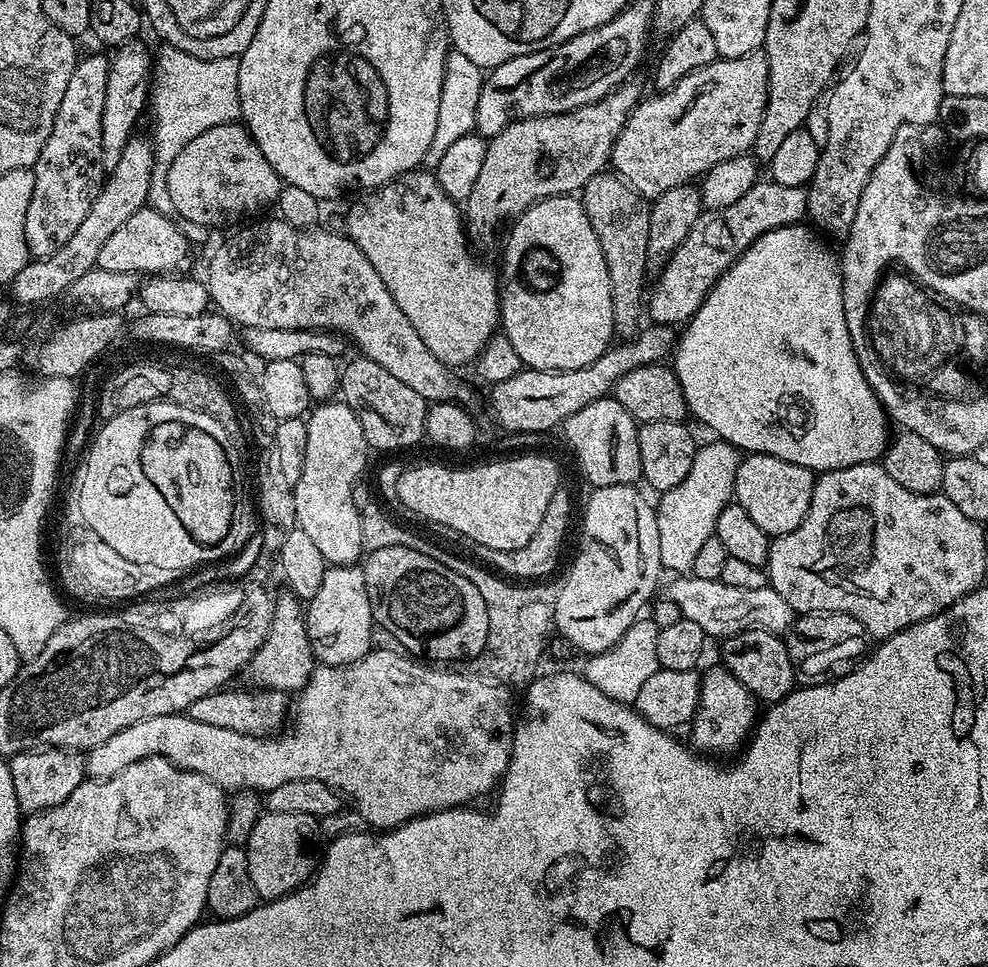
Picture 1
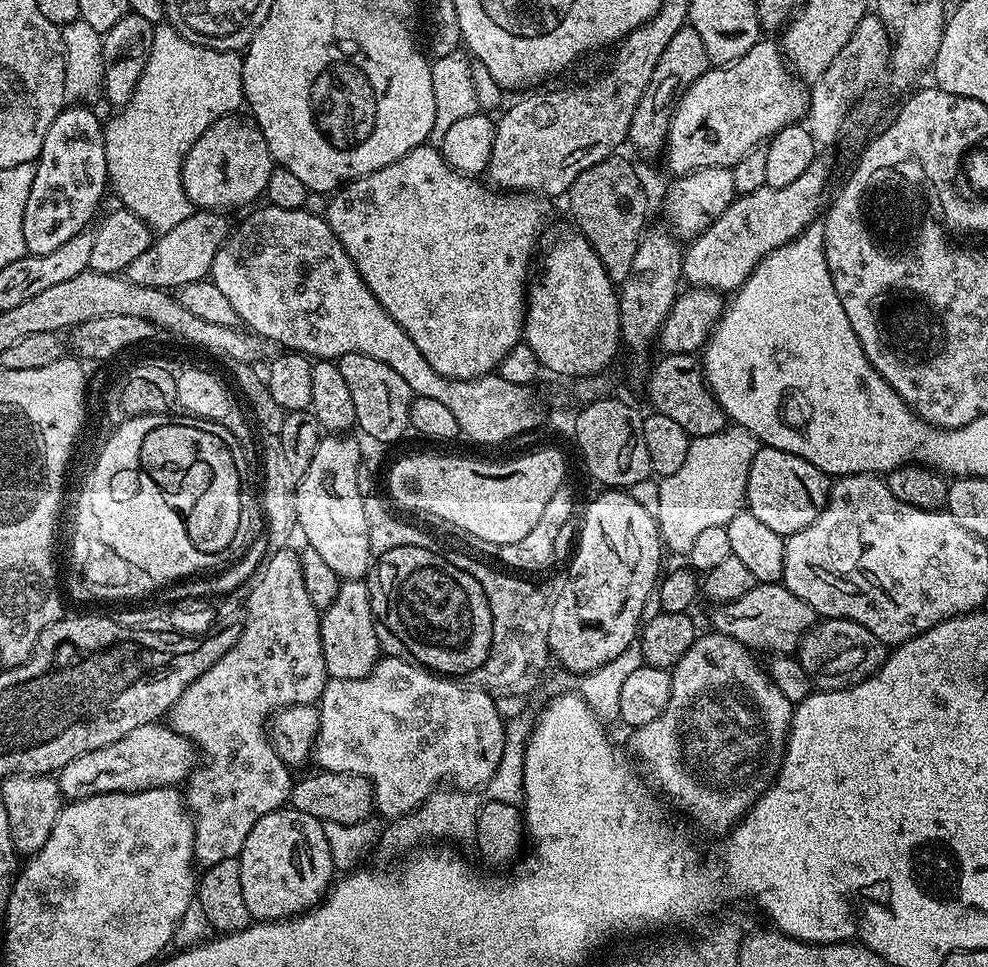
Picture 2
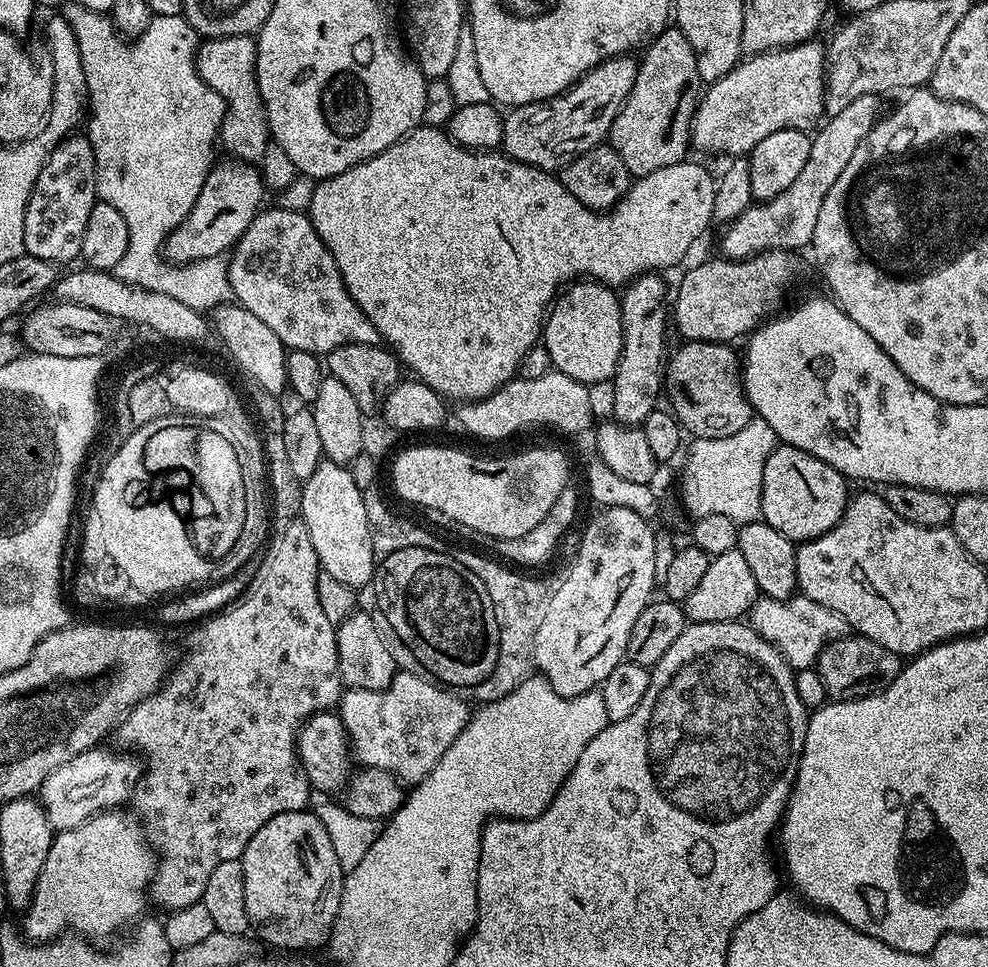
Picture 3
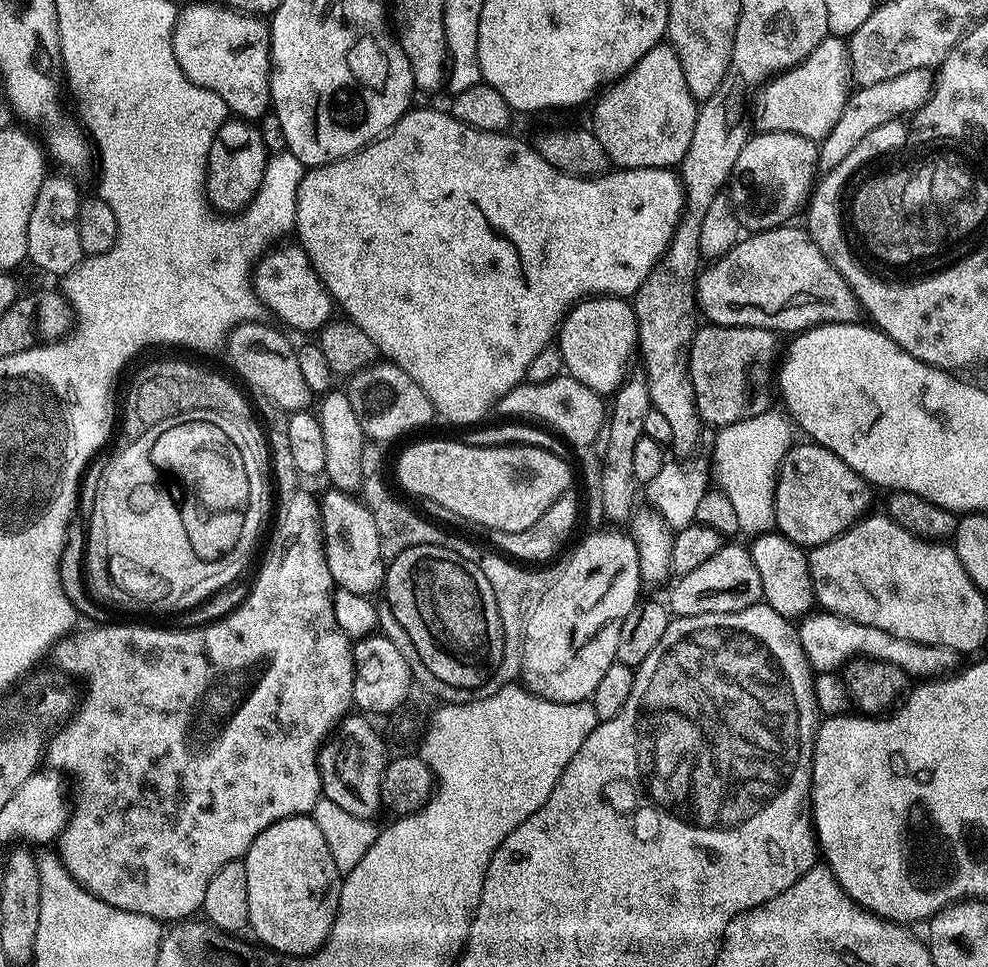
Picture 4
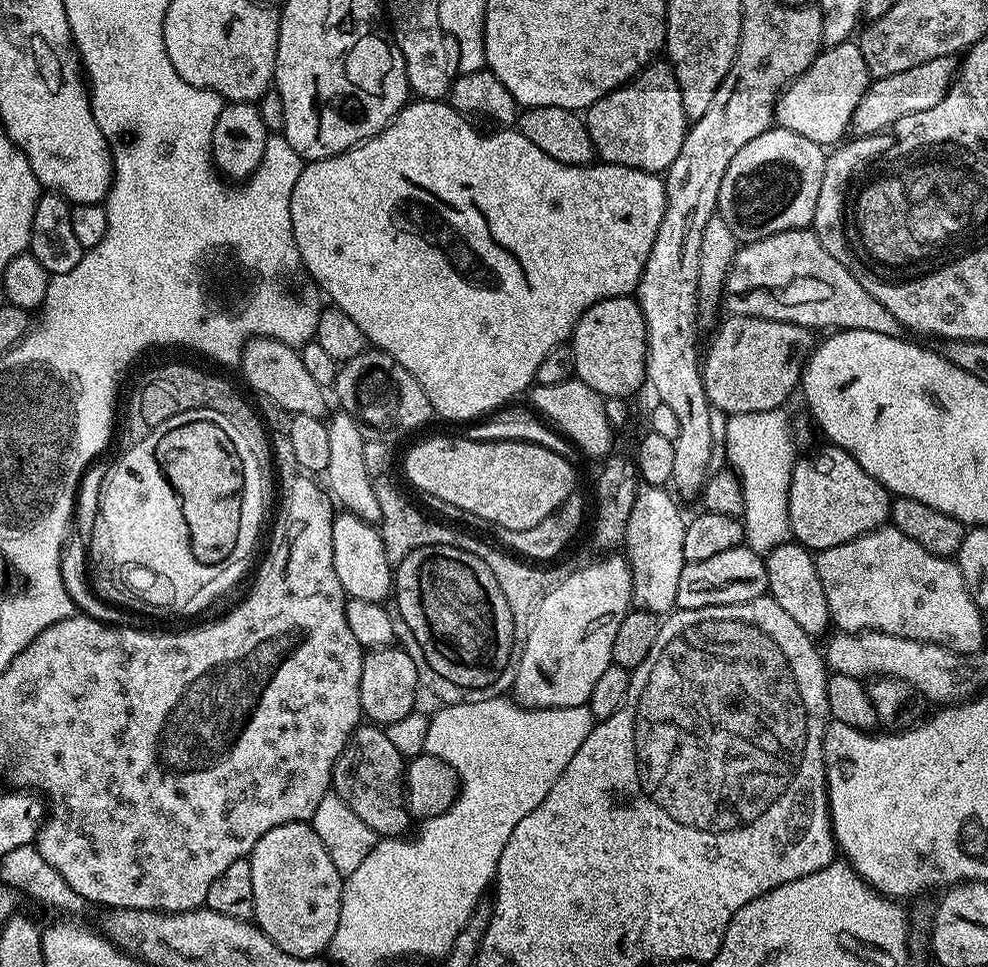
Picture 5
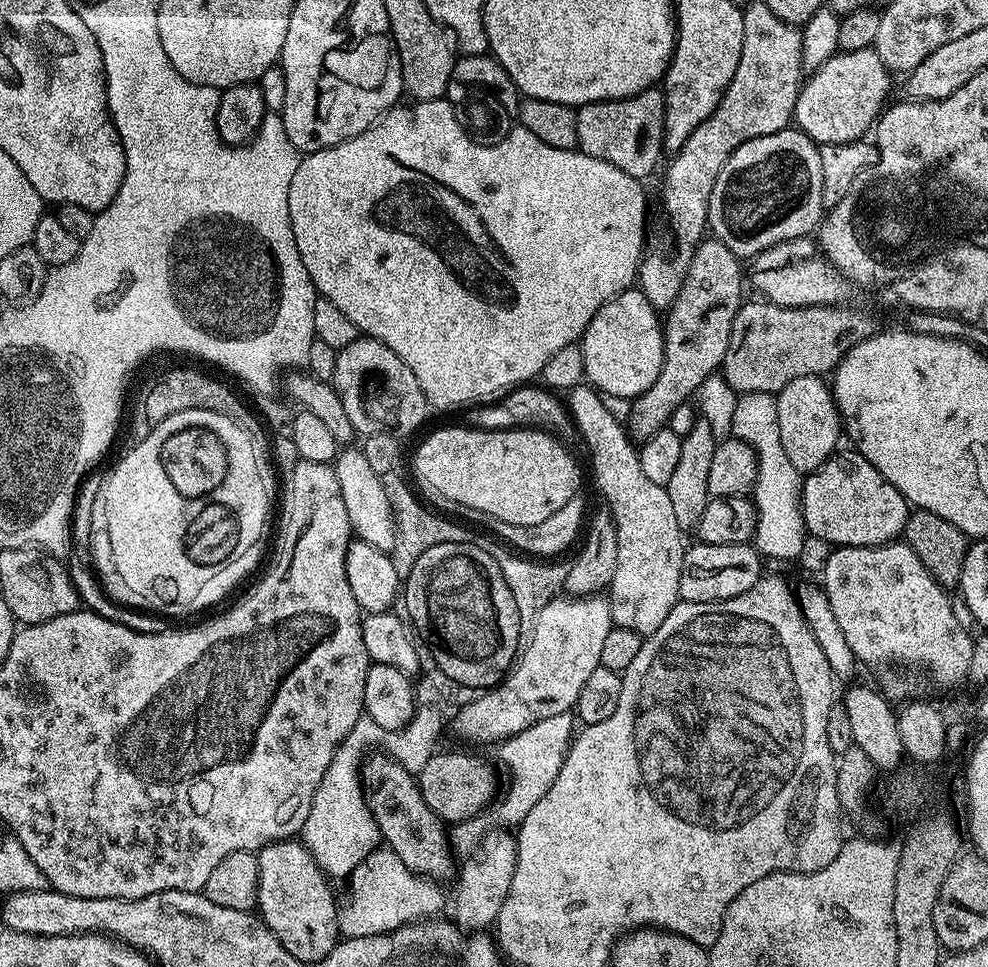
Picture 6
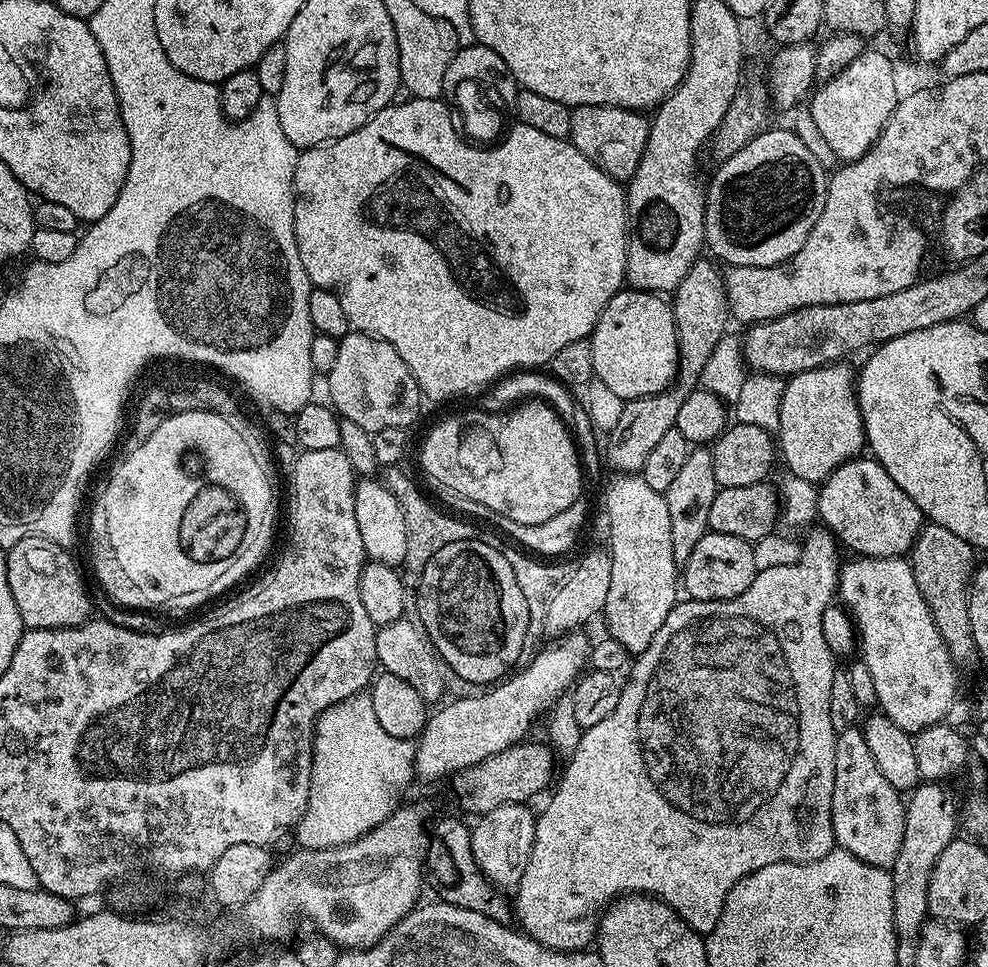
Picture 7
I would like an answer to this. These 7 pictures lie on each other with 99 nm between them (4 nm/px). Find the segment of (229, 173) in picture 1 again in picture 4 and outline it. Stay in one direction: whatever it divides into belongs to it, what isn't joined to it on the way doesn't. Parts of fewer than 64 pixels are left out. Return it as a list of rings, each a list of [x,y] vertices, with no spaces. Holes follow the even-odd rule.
[[[217,4],[181,7],[172,32],[172,49],[182,74],[198,86],[218,94],[233,117],[259,122],[272,107],[272,34],[259,15],[243,14]]]

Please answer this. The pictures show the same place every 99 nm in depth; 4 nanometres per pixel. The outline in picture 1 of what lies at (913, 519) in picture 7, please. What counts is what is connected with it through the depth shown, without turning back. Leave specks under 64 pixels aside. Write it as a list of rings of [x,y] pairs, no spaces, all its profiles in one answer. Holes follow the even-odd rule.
[[[753,452],[745,455],[738,466],[734,500],[742,506],[742,510],[746,510],[746,514],[750,514],[750,519],[757,526],[762,526],[762,530],[769,538],[775,538],[790,534],[790,530],[794,530],[804,521],[810,508],[810,498],[815,485],[816,476],[809,468],[794,466],[794,462],[782,462],[782,458],[774,458],[770,454]]]

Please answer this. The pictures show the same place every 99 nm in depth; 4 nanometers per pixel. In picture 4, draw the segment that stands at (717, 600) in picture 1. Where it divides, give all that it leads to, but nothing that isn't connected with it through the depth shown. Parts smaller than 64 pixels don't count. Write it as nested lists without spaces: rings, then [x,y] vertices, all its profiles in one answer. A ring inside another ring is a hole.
[[[813,611],[799,621],[798,631],[800,645],[813,673],[836,672],[843,669],[853,656],[870,656],[884,662],[894,662],[894,666],[901,668],[909,678],[934,678],[939,674],[948,674],[961,663],[961,653],[955,648],[898,638],[894,634],[886,634],[886,630],[878,630],[878,626],[847,620],[834,612]]]

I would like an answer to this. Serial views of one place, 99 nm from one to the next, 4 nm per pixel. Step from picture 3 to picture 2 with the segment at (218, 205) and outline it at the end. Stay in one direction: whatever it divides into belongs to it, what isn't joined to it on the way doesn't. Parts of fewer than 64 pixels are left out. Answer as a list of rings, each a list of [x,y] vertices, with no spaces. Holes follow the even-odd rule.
[[[194,210],[186,218],[178,220],[170,230],[159,233],[150,247],[142,250],[142,254],[124,268],[124,279],[138,286],[165,290],[179,290],[190,282],[205,279],[211,273],[214,254],[218,254],[230,235],[230,223],[226,217],[219,212]]]

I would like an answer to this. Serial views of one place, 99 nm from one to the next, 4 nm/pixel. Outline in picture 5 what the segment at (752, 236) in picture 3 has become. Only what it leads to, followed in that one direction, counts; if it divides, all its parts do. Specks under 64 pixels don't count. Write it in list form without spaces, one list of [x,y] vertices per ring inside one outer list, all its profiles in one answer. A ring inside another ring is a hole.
[[[943,56],[930,58],[930,62],[922,62],[922,66],[914,66],[911,70],[901,70],[898,74],[873,79],[866,94],[862,94],[862,102],[858,102],[858,108],[854,110],[851,135],[857,137],[869,136],[875,132],[887,133],[896,125],[898,118],[906,118],[906,114],[919,114],[921,110],[938,106],[938,102],[946,98],[957,71],[957,57]]]

